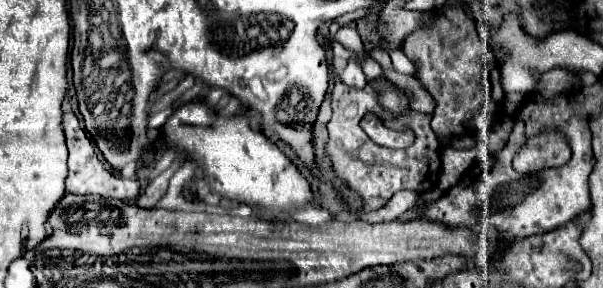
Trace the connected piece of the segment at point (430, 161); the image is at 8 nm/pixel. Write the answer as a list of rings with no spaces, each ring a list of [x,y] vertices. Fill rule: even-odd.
[[[334,67],[334,89],[332,89],[332,119],[326,125],[328,141],[326,141],[326,157],[330,159],[330,165],[338,179],[346,181],[346,185],[362,197],[364,209],[374,211],[382,207],[396,191],[400,189],[412,189],[412,191],[428,191],[438,183],[438,171],[440,171],[440,147],[438,141],[430,129],[432,115],[430,113],[418,113],[408,107],[404,111],[406,115],[400,119],[402,125],[412,125],[414,129],[414,143],[406,149],[388,149],[378,143],[374,143],[362,129],[360,129],[360,117],[366,111],[374,111],[382,117],[382,103],[380,103],[380,91],[384,87],[392,85],[384,77],[376,77],[374,81],[368,81],[364,89],[352,89],[346,83],[342,83],[338,69]]]

